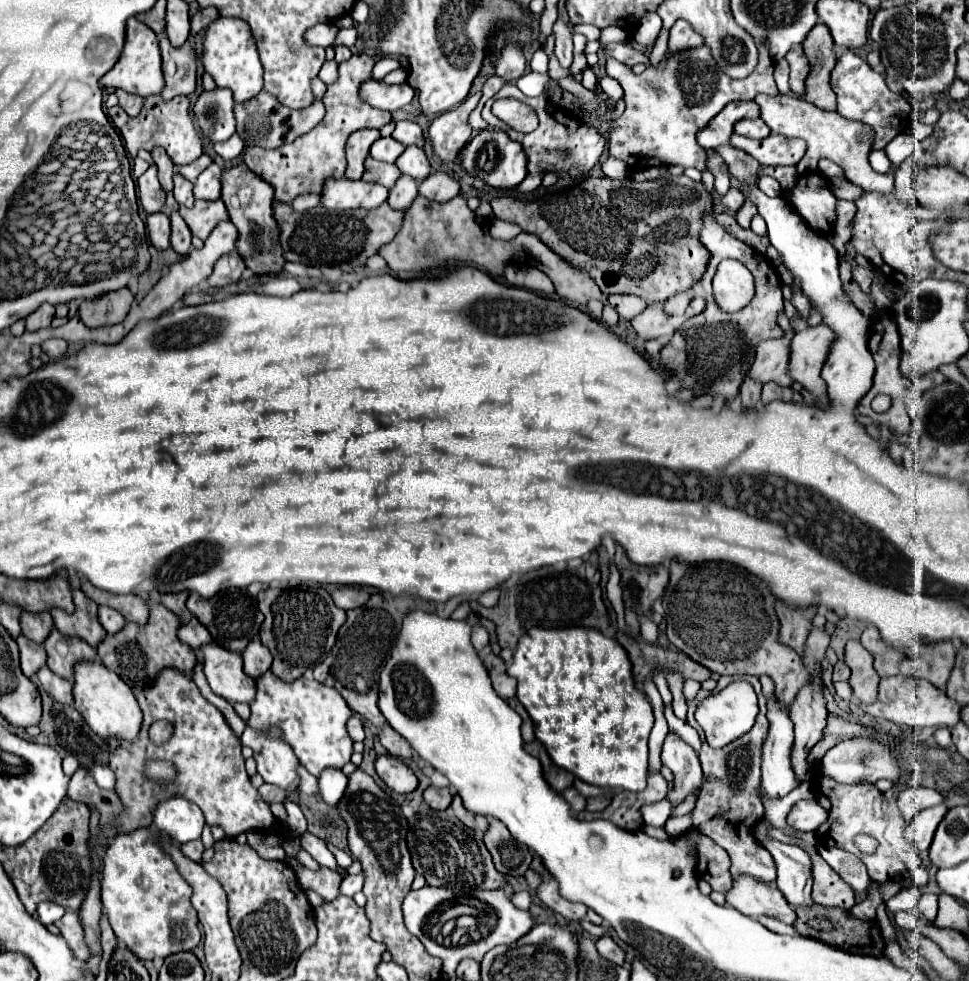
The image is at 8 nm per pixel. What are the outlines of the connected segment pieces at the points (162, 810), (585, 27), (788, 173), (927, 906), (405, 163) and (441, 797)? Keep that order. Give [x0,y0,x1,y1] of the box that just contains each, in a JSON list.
[[152,798,204,844],[573,24,601,41],[760,166,796,188],[916,900,938,922],[396,146,432,182],[424,786,452,810]]

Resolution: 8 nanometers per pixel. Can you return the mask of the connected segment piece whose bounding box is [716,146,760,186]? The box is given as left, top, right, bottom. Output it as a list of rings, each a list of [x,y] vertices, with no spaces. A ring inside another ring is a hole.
[[[720,146],[720,148],[716,148],[716,152],[724,158],[724,162],[728,164],[730,174],[734,178],[738,178],[742,184],[748,184],[748,186],[758,184],[758,168],[760,168],[760,164],[754,162],[754,158],[750,158],[746,152],[736,150],[732,146]]]

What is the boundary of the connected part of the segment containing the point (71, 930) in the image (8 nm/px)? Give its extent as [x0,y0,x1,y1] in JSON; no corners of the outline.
[56,912,90,960]

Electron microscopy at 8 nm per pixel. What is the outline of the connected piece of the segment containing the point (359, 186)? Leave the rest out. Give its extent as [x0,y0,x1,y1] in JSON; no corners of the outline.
[320,178,388,210]

